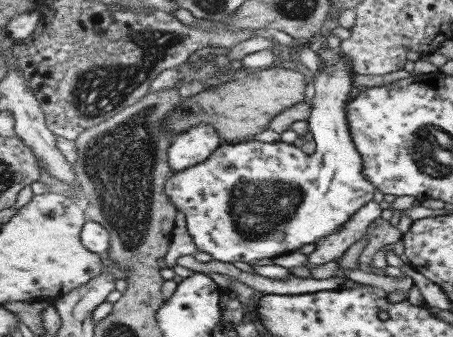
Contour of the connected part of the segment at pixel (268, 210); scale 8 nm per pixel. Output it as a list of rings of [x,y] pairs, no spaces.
[[[321,48],[318,56],[325,67],[315,73],[313,104],[308,118],[317,151],[306,154],[302,147],[282,141],[260,142],[243,140],[224,142],[207,161],[172,173],[165,191],[178,211],[185,214],[187,230],[198,250],[213,257],[214,264],[232,262],[252,263],[262,258],[273,259],[288,252],[299,251],[304,244],[316,245],[325,236],[344,228],[363,204],[372,201],[377,188],[365,176],[364,159],[354,142],[348,118],[348,103],[355,96],[353,66],[343,54],[330,48]]]

